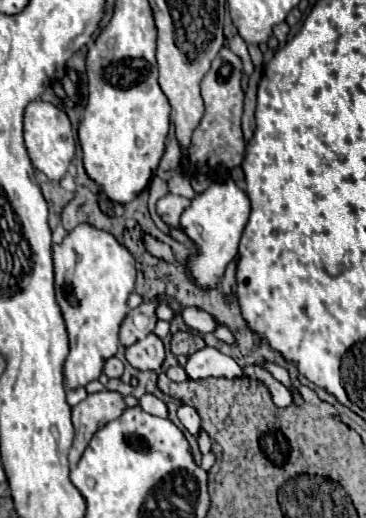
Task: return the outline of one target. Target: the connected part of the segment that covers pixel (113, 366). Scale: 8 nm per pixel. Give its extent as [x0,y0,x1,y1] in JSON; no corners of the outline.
[104,357,124,377]

